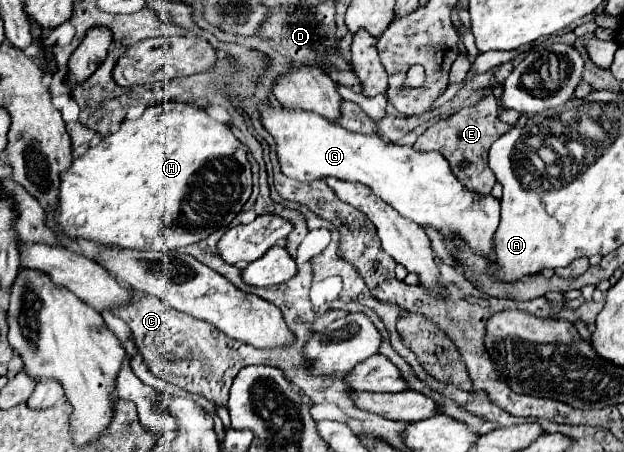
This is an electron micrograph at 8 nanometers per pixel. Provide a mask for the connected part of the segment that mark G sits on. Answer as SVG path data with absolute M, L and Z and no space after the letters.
M259 103L257 111L261 125L275 139L283 175L305 183L335 177L367 185L407 219L419 225L433 225L449 235L459 235L473 251L491 253L491 239L499 225L499 199L475 195L461 187L455 175L451 175L447 159L437 151L421 153L407 145L389 143L379 135L353 133L313 111L287 109L281 103Z

